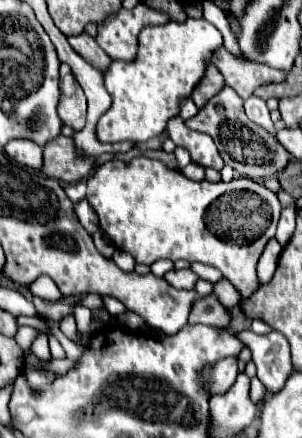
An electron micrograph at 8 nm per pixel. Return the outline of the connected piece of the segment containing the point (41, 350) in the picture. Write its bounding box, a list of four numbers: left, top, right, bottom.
[30,331,50,359]

